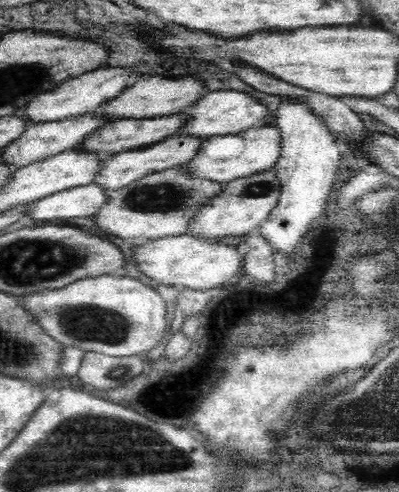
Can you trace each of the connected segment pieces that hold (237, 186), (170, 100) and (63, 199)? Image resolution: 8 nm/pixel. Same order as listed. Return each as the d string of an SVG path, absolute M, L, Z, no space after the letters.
M266 170L262 173L254 173L253 175L243 176L242 178L231 180L223 184L222 190L218 195L206 200L206 204L198 208L194 212L194 216L186 224L186 233L194 234L195 238L206 240L216 240L216 238L224 238L224 236L242 236L242 234L252 233L256 230L256 226L264 223L272 212L273 208L279 201L281 194L281 186L279 186L277 176L273 170Z
M151 75L132 82L116 98L103 102L95 110L95 116L104 116L112 122L126 119L158 119L174 113L182 113L192 104L197 103L206 94L203 82L198 76L180 76L180 78L164 78Z
M88 183L77 186L35 201L28 207L30 220L56 220L56 218L78 218L97 213L105 203L108 190Z

